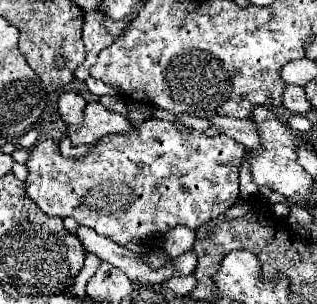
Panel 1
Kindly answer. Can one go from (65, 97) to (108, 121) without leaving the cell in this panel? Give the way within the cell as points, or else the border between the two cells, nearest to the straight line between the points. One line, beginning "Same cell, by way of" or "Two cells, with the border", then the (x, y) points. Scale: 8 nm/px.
Two cells, with the border (66, 126), (70, 124), (82, 123), (83, 111), (87, 103)

